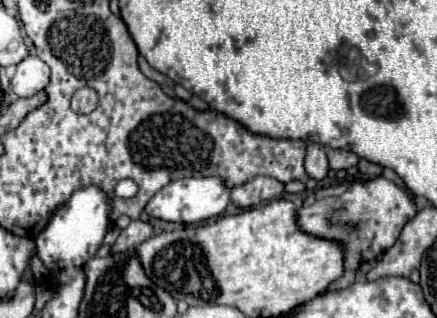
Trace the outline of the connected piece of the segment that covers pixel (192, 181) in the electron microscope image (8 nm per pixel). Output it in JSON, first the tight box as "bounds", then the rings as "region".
{"bounds":[145,177,231,223],"region":[[[187,177],[173,181],[171,185],[165,185],[155,197],[147,203],[145,211],[151,217],[173,221],[173,223],[199,223],[211,217],[217,217],[227,209],[231,203],[231,189],[223,181],[223,177]]]}

